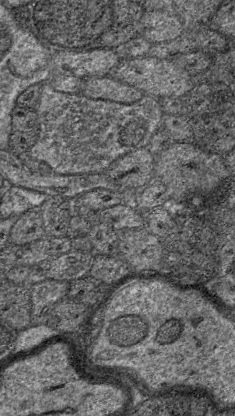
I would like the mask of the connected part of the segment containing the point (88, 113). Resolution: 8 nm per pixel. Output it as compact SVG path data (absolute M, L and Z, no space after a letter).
M49 82L41 84L35 112L39 120L39 136L27 155L47 164L58 175L104 174L118 158L134 150L147 147L153 135L162 128L162 111L159 99L144 95L133 104L90 99L82 94L55 91Z

